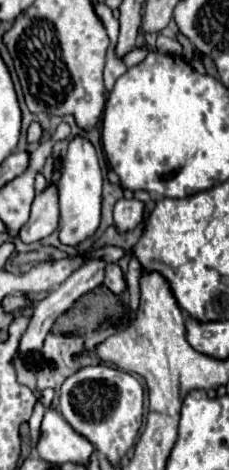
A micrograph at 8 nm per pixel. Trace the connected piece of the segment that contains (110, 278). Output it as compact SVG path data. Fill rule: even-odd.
M107 263L105 265L105 279L103 279L103 285L113 291L115 295L121 295L125 289L127 289L127 281L123 277L123 271L117 263Z

